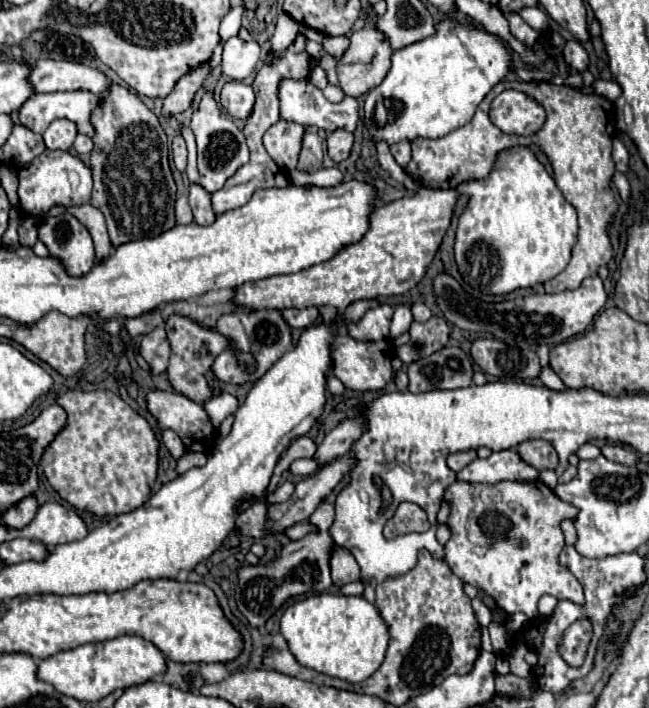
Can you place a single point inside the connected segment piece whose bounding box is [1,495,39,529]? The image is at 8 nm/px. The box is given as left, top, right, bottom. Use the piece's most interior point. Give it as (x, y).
(17, 515)

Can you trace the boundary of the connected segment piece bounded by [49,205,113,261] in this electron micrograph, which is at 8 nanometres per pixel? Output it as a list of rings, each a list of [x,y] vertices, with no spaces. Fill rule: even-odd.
[[[79,205],[75,209],[51,209],[49,215],[55,215],[55,213],[75,213],[75,217],[79,217],[79,221],[89,229],[91,237],[93,237],[93,243],[95,243],[95,253],[97,253],[97,259],[101,261],[103,257],[107,257],[107,253],[111,251],[111,241],[109,241],[109,235],[107,235],[107,225],[105,225],[105,217],[99,209],[95,209],[93,205]]]

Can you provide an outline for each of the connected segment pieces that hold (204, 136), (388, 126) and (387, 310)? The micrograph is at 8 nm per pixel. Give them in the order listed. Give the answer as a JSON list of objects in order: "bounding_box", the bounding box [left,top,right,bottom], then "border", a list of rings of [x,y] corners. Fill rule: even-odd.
[{"bounding_box":[191,95,249,193],"border":[[[203,95],[199,109],[193,113],[191,129],[197,139],[197,167],[199,167],[199,185],[213,193],[223,187],[223,183],[249,161],[249,149],[245,143],[245,137],[241,129],[235,125],[235,121],[219,111],[219,105],[215,103],[213,95]]]},{"bounding_box":[363,17,511,145],"border":[[[443,17],[437,29],[439,31],[427,37],[427,41],[393,51],[387,77],[367,93],[363,123],[373,143],[385,141],[393,145],[399,141],[413,141],[415,137],[439,139],[467,125],[483,97],[509,73],[511,53],[497,35],[455,23],[451,17]],[[377,103],[391,105],[383,127],[373,121]]]},{"bounding_box":[347,303,393,341],"border":[[[381,303],[379,307],[369,309],[359,323],[347,325],[347,333],[359,341],[389,339],[391,317],[393,317],[393,309],[387,303]]]}]

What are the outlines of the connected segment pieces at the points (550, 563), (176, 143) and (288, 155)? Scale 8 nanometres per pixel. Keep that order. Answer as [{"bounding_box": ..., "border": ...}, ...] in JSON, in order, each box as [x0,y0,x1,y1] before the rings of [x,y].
[{"bounding_box":[443,481,585,621],"border":[[[455,481],[445,489],[443,499],[451,507],[447,519],[451,539],[443,559],[461,581],[483,589],[509,615],[521,611],[529,621],[539,617],[537,601],[545,593],[559,601],[585,603],[583,587],[557,561],[565,545],[559,521],[575,519],[575,507],[559,501],[543,481],[501,481],[495,485]]]},{"bounding_box":[173,135,187,171],"border":[[[177,135],[173,139],[173,163],[179,171],[185,171],[187,165],[187,149],[185,149],[185,141],[181,135]]]},{"bounding_box":[263,119,305,171],"border":[[[279,119],[275,125],[271,125],[265,131],[263,145],[283,171],[293,171],[297,165],[299,151],[301,151],[303,135],[305,135],[303,125]]]}]

